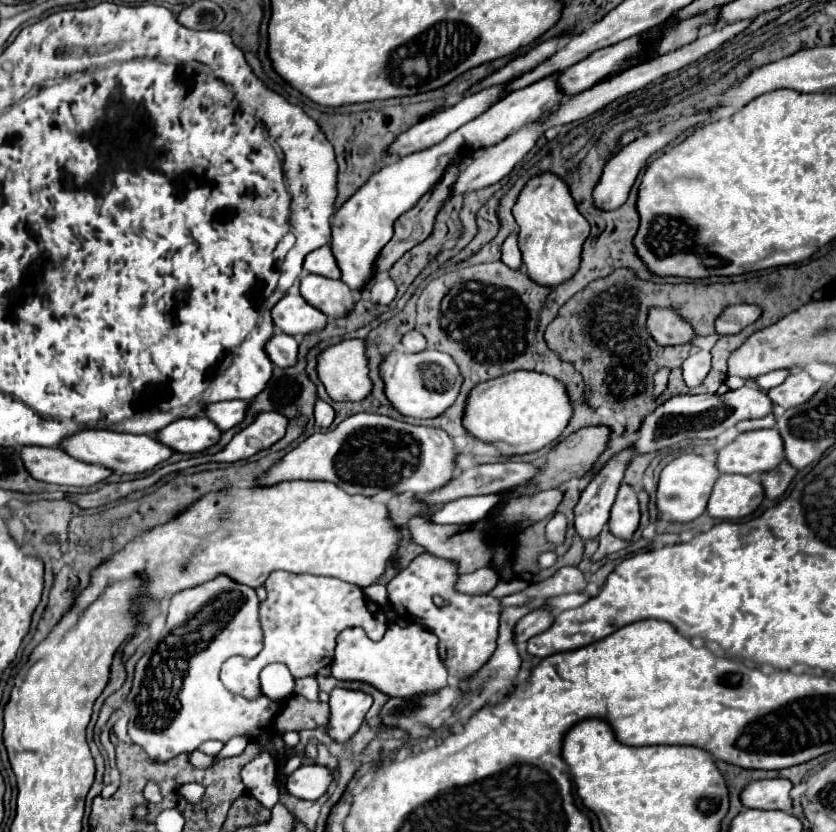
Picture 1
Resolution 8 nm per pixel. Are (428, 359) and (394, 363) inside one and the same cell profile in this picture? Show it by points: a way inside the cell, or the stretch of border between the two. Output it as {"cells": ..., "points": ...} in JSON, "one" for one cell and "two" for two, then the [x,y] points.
{"cells":"one","points":[[393,358]]}

